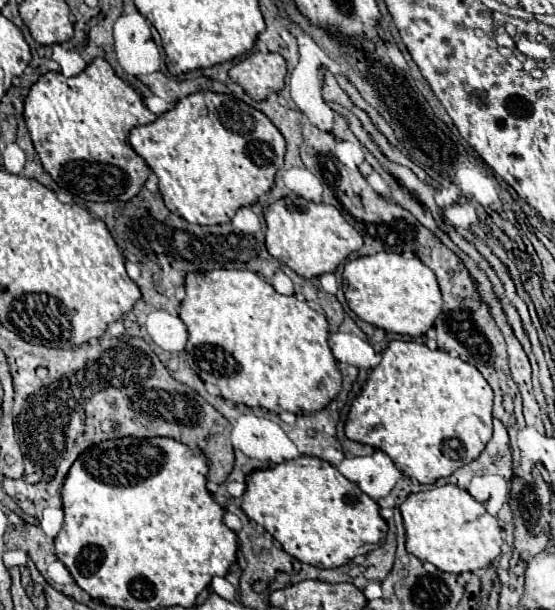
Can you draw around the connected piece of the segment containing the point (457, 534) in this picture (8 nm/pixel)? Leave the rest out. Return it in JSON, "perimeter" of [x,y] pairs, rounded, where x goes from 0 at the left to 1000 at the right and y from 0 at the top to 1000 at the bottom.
{"perimeter":[[[796,795],[775,805],[742,808],[724,828],[724,851],[732,867],[732,900],[757,920],[775,920],[793,936],[836,939],[879,930],[905,907],[901,857],[868,825],[822,795]]]}

